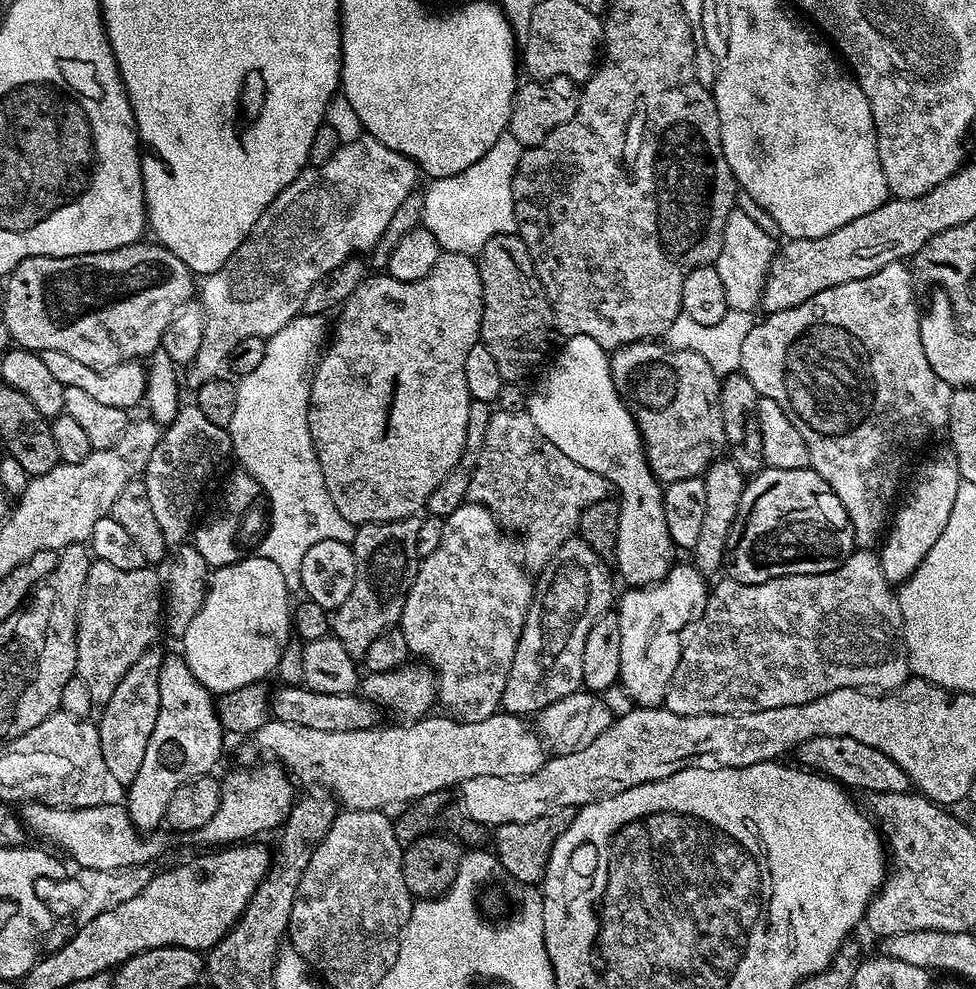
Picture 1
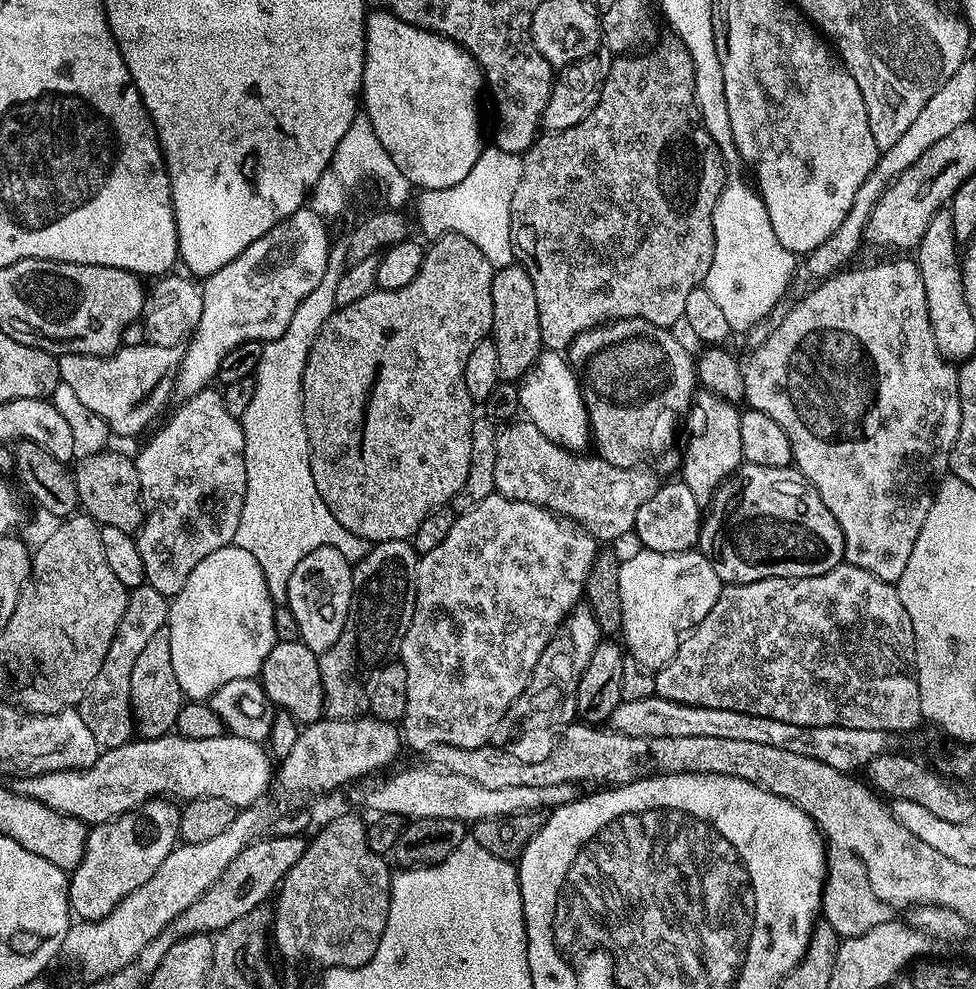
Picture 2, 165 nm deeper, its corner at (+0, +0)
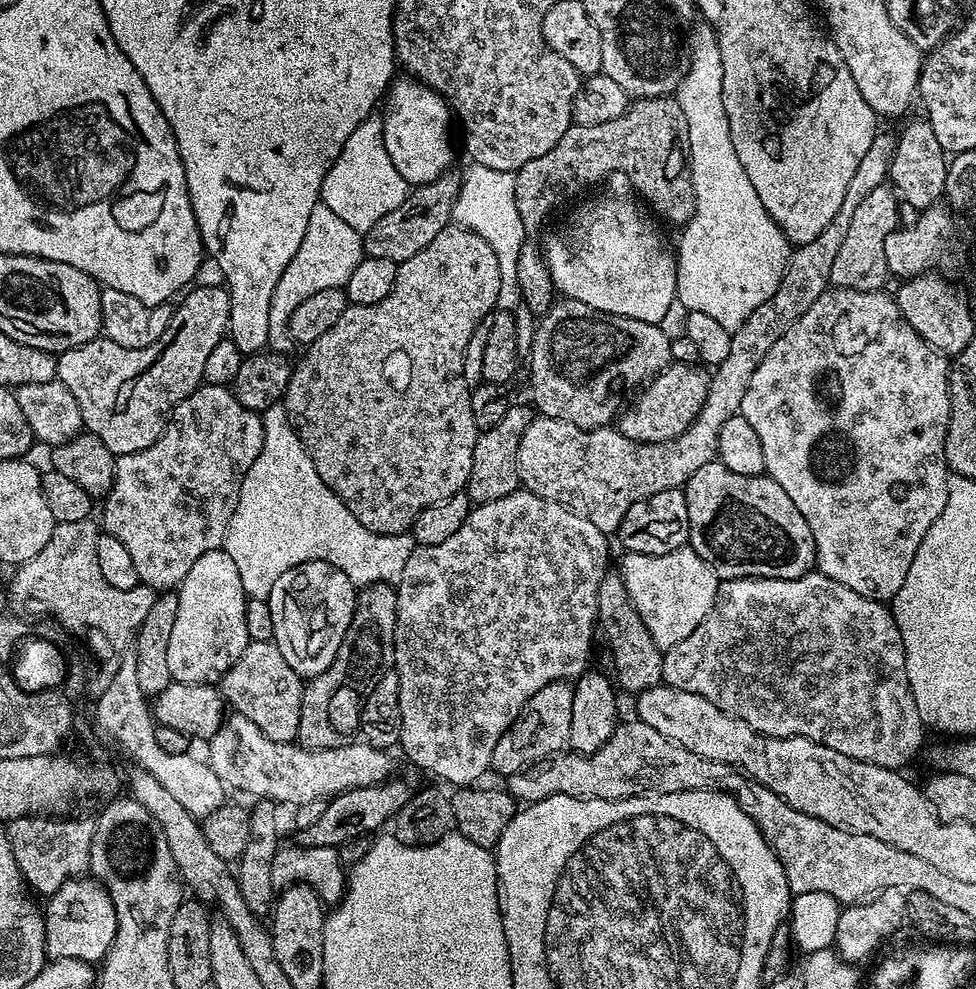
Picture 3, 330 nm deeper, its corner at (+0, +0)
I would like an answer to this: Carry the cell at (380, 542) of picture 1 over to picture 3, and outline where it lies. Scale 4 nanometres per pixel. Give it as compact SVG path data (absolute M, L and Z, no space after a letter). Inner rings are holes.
M366 584L357 591L354 614L342 638L342 646L338 646L338 654L334 654L334 662L304 685L302 714L296 735L303 747L309 750L341 748L359 733L362 706L370 690L374 690L378 678L393 667L397 622L398 598L392 584Z

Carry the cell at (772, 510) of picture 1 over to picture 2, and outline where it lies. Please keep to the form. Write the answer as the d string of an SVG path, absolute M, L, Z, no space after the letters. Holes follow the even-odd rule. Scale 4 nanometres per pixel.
M745 462L727 480L721 482L720 488L712 496L712 501L707 504L702 516L698 548L710 562L710 566L714 566L714 574L718 574L718 578L725 585L749 584L766 578L806 578L834 570L844 560L844 535L838 522L834 522L834 516L830 514L830 510L826 510L826 502L822 502L822 498L813 490L808 479L795 467L771 468Z

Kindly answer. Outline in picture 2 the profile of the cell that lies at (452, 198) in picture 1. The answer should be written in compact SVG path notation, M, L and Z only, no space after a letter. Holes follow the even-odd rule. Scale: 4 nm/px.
M495 146L485 147L480 153L474 170L458 182L458 186L446 186L442 190L423 189L416 200L416 220L428 238L444 236L447 232L470 238L482 254L486 254L493 269L505 268L514 262L510 238L510 202L514 202L514 190L518 190L518 178L522 178L522 159L517 153L507 152Z

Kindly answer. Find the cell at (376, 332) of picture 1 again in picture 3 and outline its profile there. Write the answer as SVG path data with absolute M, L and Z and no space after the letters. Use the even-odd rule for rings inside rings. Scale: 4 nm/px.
M449 222L442 230L438 230L438 234L428 245L422 246L422 250L418 250L418 254L414 254L414 258L399 261L394 286L390 290L390 294L386 294L386 298L382 298L382 302L374 302L374 306L349 304L346 310L342 310L342 318L338 318L338 322L334 322L334 326L330 326L330 330L326 330L326 334L322 334L322 338L314 338L314 342L303 349L304 357L300 361L298 359L295 361L292 377L286 386L282 401L284 408L288 411L288 421L295 428L297 434L300 435L300 440L304 444L305 450L307 450L314 462L314 470L318 470L318 478L322 478L322 482L326 482L326 486L330 486L332 493L348 507L350 514L354 514L354 518L358 518L358 522L362 522L362 526L366 526L366 530L386 534L387 536L393 536L399 532L408 532L412 527L414 518L418 518L418 514L422 510L426 510L426 506L434 506L438 502L442 502L446 498L450 498L454 494L467 489L468 479L470 478L470 462L474 462L474 446L476 445L478 430L474 426L474 414L470 410L470 386L464 377L466 346L470 346L470 337L474 334L474 330L478 330L478 326L483 320L489 319L490 313L497 307L497 305L495 306L496 299L500 295L502 295L502 289L500 287L500 271L498 270L498 254L494 254L492 247L487 244L486 238L478 238L478 234L474 234L474 230L466 230L461 224Z

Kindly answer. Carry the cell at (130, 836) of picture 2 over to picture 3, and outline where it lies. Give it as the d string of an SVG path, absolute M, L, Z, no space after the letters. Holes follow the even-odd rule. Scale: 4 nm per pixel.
M95 878L68 880L43 905L44 955L48 960L78 958L89 962L103 961L116 937L116 911L108 892Z

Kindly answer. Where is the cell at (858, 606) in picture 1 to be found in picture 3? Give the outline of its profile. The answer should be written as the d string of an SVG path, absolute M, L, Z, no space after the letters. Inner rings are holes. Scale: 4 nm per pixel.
M818 570L807 572L793 580L771 580L761 576L747 576L737 580L720 580L716 591L716 604L706 614L706 618L690 634L690 638L682 638L678 646L664 652L662 662L663 683L670 688L686 690L686 694L698 694L706 698L706 702L714 702L718 710L746 722L763 736L801 736L814 742L822 742L822 746L830 746L830 750L838 750L838 754L846 754L846 758L854 758L862 762L877 764L883 768L903 769L916 751L924 744L926 726L918 714L918 706L914 706L914 694L910 694L910 682L906 678L906 658L902 634L898 630L892 609L887 603L871 600L850 586L842 586L842 582L834 582L834 578L826 578Z

